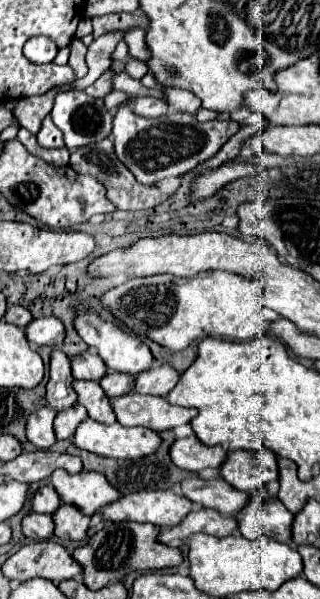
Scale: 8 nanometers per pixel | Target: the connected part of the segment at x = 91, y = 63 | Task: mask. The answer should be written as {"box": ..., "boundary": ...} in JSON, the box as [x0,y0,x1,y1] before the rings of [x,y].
{"box":[70,34,121,90],"boundary":[[[105,34],[89,46],[87,52],[88,73],[81,79],[75,79],[70,87],[76,90],[85,90],[93,84],[111,66],[111,52],[115,50],[117,42],[121,40],[121,34]]]}

